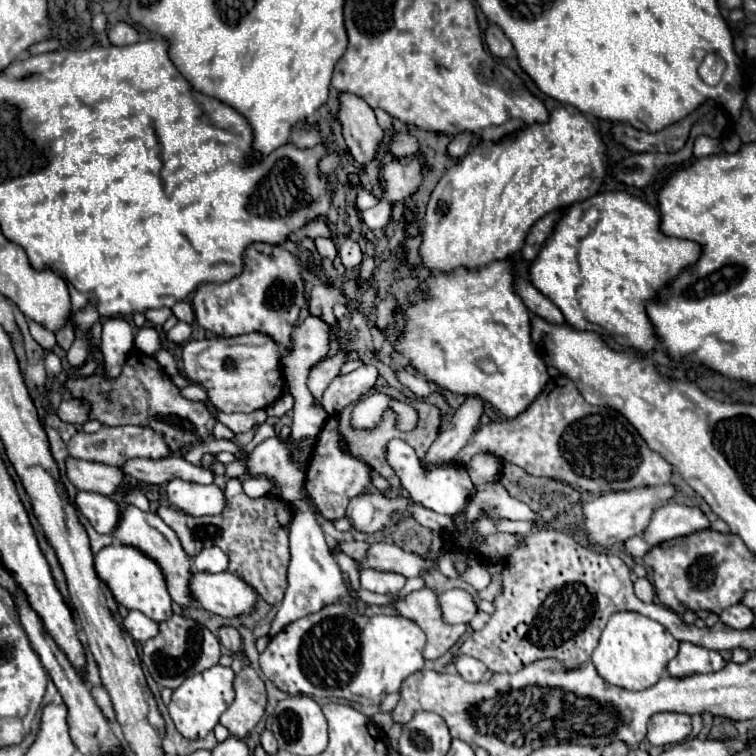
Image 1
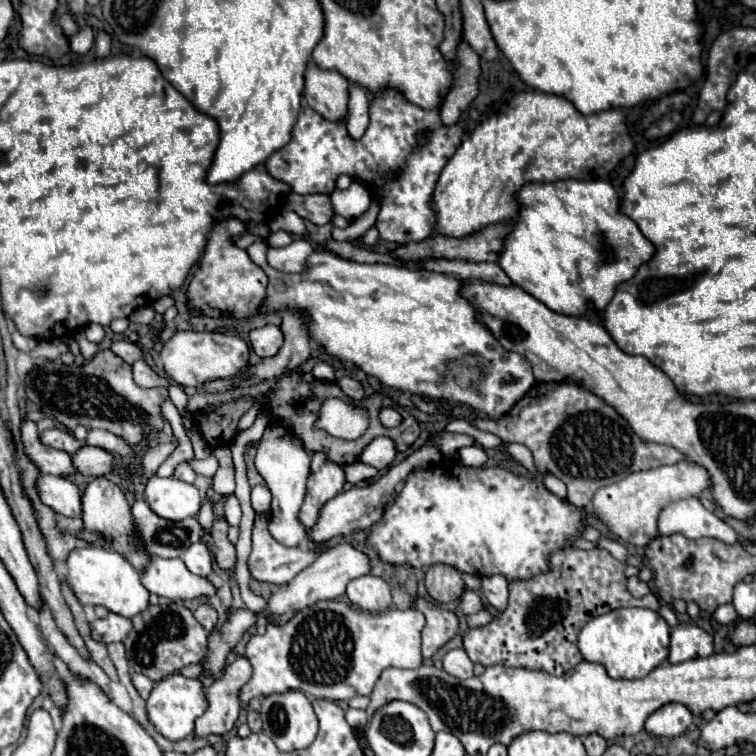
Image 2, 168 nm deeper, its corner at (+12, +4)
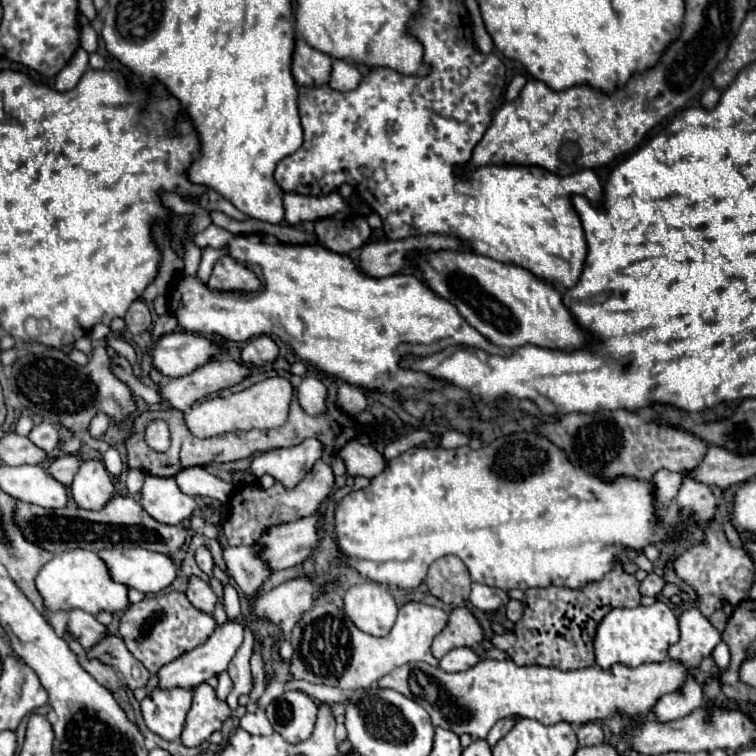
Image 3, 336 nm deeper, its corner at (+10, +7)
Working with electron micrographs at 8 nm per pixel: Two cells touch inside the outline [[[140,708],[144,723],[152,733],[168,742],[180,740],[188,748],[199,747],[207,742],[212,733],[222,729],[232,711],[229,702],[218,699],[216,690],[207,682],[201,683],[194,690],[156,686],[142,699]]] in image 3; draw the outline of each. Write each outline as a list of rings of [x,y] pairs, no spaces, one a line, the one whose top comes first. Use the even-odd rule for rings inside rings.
[[[207,682],[201,683],[193,690],[192,706],[186,716],[180,742],[188,748],[204,744],[212,733],[222,729],[231,711],[229,702],[218,699],[212,686]]]
[[[156,686],[140,702],[146,727],[168,742],[180,740],[192,700],[191,689]]]

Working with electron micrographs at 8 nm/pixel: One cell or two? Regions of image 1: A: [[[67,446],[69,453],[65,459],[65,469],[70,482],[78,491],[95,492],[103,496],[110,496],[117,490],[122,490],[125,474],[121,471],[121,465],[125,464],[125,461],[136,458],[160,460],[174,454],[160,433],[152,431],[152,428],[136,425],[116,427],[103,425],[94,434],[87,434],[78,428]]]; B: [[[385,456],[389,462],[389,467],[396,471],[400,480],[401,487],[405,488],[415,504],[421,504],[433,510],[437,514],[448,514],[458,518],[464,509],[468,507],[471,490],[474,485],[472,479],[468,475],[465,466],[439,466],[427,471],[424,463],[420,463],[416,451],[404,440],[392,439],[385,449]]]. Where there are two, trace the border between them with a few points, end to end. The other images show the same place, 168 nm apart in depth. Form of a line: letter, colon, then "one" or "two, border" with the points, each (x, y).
A: two, border (68, 456), (94, 462), (120, 467)
B: one

